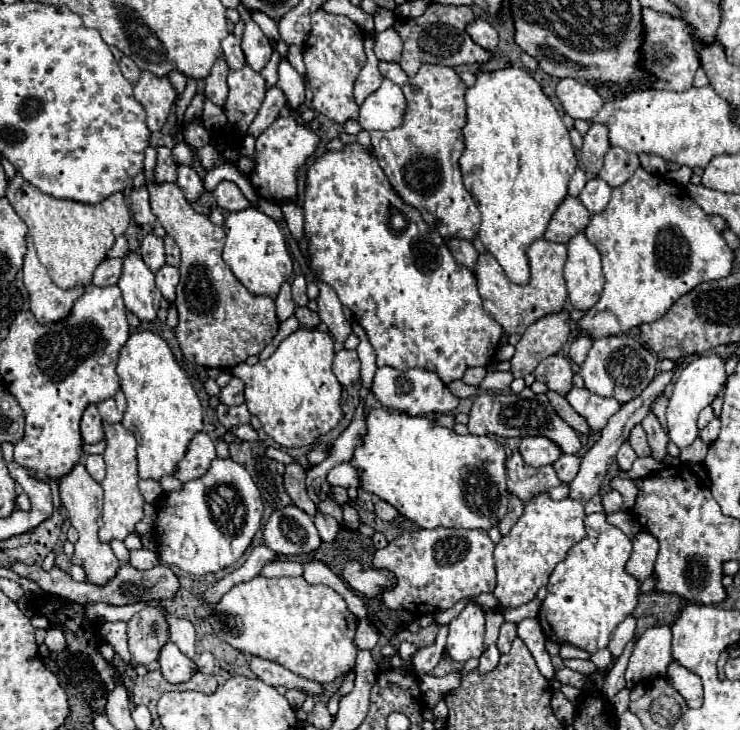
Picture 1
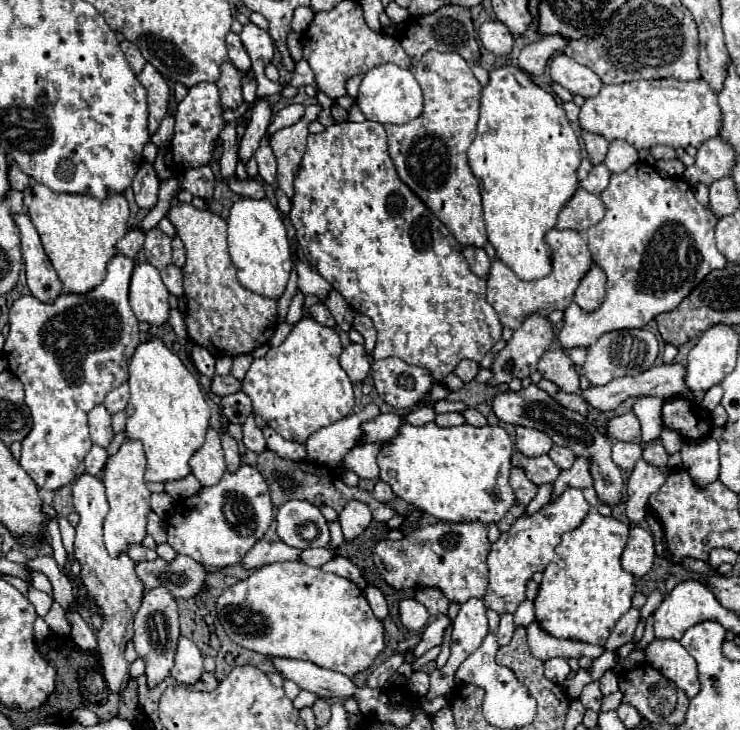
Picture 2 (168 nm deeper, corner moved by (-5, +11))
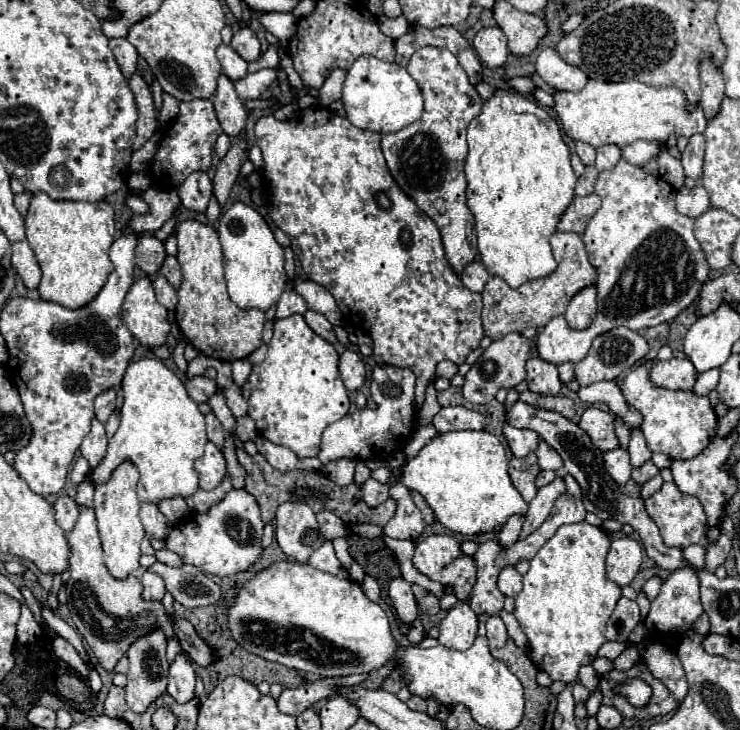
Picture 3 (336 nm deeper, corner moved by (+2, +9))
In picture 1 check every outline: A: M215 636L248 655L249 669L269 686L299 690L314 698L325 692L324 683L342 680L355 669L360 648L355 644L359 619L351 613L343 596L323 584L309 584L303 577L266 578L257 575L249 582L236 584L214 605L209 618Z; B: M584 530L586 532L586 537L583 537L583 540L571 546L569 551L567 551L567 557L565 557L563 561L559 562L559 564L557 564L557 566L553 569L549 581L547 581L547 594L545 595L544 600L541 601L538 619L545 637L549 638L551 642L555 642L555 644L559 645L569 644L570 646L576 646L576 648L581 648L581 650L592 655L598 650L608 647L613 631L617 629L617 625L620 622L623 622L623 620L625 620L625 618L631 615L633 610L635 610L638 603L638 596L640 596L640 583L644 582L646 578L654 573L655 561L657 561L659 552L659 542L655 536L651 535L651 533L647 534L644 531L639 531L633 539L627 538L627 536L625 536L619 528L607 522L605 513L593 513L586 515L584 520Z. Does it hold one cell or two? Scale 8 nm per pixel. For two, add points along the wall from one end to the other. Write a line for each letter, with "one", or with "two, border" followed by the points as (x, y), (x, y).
A: two, border (248, 657), (251, 655), (263, 657), (323, 684)
B: two, border (631, 539), (631, 551), (624, 567), (639, 583)

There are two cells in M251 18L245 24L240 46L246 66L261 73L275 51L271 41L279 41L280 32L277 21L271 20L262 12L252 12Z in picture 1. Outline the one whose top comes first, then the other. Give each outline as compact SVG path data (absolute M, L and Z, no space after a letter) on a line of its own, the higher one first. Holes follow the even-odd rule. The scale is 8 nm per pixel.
M252 12L251 18L261 28L266 38L274 41L280 40L280 32L276 20L271 20L271 18L268 18L262 12Z
M252 19L247 22L240 44L245 56L246 66L250 66L255 72L261 73L275 51L271 41L266 38L261 28Z

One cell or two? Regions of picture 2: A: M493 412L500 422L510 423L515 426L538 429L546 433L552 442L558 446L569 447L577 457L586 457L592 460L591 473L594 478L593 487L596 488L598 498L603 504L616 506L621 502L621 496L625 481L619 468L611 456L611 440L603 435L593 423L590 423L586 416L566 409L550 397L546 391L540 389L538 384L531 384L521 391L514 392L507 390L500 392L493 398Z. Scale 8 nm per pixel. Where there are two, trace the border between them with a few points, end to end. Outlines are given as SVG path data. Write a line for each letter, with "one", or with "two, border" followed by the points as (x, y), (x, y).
A: one

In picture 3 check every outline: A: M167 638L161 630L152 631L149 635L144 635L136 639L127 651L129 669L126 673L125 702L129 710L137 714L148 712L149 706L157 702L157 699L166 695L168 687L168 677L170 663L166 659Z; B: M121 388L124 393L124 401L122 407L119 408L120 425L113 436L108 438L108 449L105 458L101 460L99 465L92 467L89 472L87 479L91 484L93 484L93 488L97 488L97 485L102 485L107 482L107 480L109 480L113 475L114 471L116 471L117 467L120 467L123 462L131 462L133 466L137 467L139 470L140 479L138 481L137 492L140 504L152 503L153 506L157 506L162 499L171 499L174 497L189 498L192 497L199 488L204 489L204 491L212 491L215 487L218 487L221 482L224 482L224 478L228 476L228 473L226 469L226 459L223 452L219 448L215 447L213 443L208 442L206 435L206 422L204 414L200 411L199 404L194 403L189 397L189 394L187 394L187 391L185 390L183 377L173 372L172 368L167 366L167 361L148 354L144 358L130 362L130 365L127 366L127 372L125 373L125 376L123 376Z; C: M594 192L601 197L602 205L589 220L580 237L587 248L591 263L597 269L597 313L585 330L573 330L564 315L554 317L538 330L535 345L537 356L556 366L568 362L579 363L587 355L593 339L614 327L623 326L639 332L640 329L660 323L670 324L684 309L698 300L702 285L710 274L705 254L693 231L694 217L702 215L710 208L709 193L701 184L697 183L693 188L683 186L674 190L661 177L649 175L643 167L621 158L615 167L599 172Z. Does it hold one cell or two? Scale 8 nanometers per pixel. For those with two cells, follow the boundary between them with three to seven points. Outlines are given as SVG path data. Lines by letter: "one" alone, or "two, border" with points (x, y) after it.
A: one
B: two, border (207, 441), (202, 455), (193, 464), (199, 478), (198, 485), (200, 487)
C: two, border (676, 190), (673, 195), (675, 207), (683, 214), (693, 218)

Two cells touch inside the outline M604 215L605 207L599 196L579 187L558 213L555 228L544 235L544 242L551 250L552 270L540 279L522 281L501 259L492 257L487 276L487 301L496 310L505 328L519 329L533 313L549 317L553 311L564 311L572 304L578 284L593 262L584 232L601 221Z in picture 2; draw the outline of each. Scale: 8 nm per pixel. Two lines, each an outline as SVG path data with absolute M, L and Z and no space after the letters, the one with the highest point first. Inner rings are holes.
M579 187L558 213L555 228L573 229L584 233L589 227L601 221L604 215L605 207L599 196L592 195L586 189Z
M553 228L545 233L544 242L551 250L552 270L545 277L534 281L522 281L501 259L492 257L487 276L487 301L496 310L505 328L519 329L533 313L549 317L553 311L564 311L572 304L580 280L592 265L592 254L588 250L584 233Z

